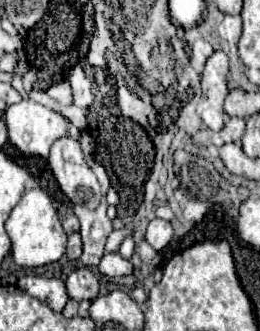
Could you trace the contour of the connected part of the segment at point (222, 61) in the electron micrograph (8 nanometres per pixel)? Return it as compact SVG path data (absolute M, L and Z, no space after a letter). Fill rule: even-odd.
M216 51L204 67L202 73L202 101L198 105L198 115L204 125L212 131L222 129L224 125L224 99L228 93L228 57L224 51Z

